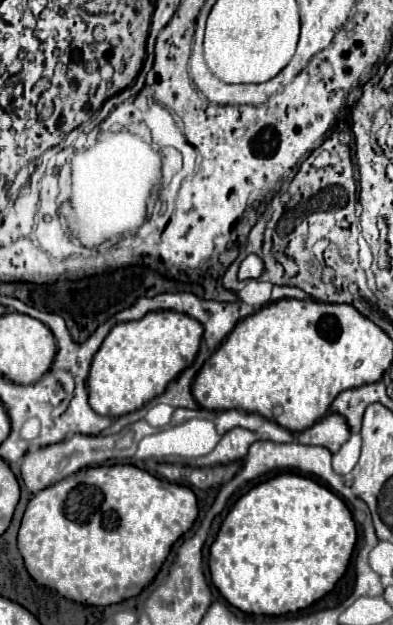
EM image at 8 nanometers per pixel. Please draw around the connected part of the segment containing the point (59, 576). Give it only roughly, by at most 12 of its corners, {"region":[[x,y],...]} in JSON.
{"region":[[133,465],[39,491],[25,569],[75,603],[137,597],[199,515]]}

